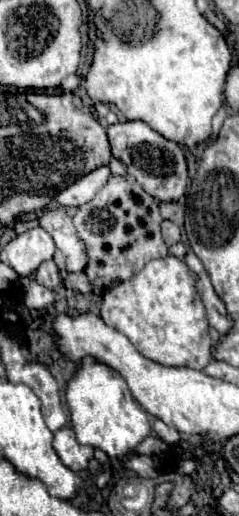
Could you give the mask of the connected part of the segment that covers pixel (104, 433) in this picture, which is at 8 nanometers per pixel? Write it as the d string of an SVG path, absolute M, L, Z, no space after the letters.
M86 357L78 365L76 375L68 383L66 401L78 443L102 449L110 459L130 455L152 433L148 413L134 401L122 375L92 357Z

